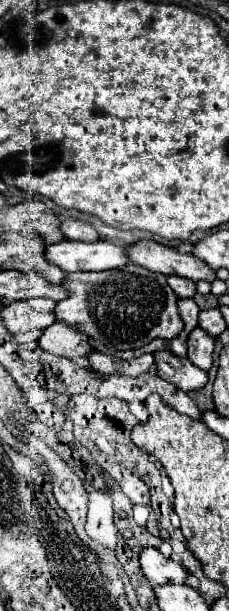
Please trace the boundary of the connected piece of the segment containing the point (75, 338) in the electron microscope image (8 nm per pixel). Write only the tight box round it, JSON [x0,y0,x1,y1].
[41,321,95,359]

